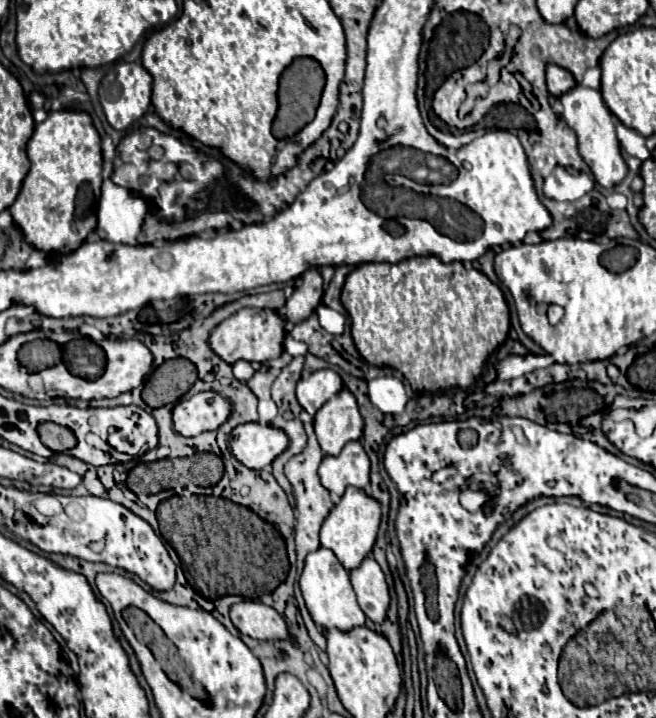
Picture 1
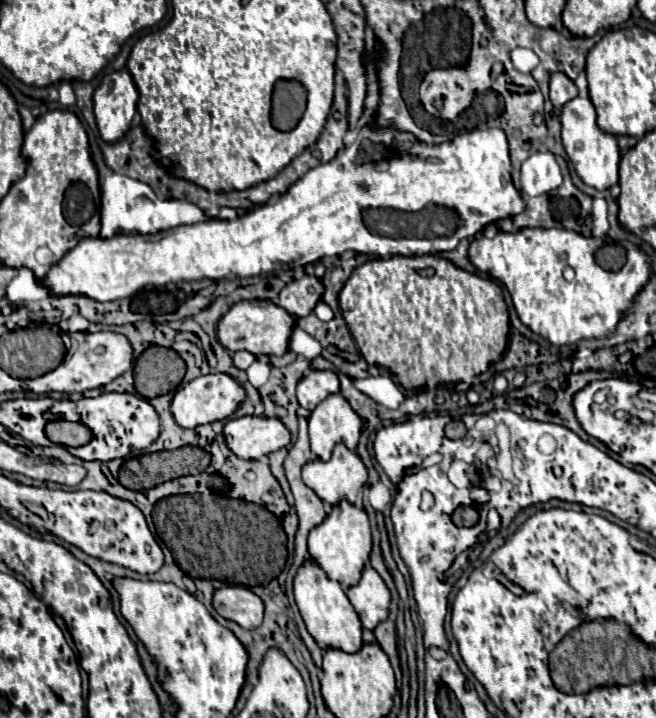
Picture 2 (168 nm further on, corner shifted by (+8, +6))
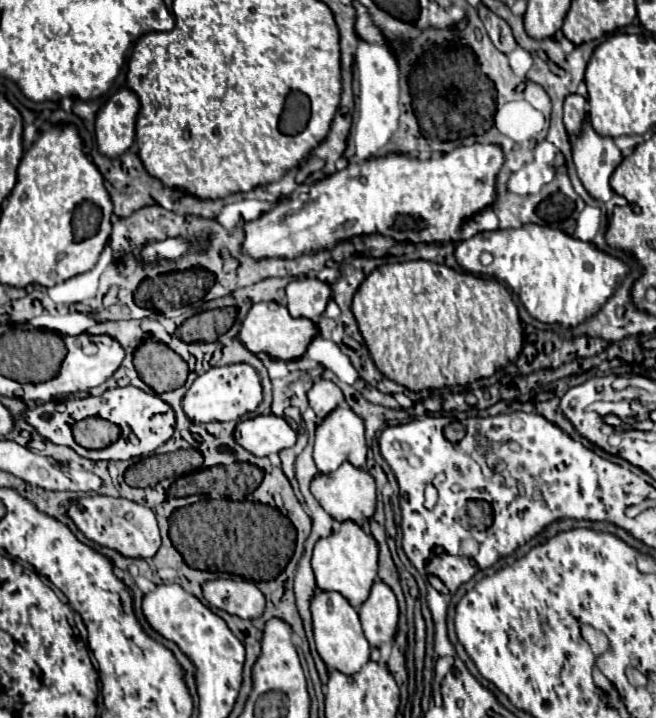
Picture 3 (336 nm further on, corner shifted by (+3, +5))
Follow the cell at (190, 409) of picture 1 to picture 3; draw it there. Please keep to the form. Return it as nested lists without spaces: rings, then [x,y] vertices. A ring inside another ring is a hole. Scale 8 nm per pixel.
[[[236,363],[226,367],[212,367],[204,375],[200,375],[192,387],[184,395],[184,411],[192,421],[232,421],[246,413],[256,411],[262,401],[262,383],[260,375],[252,365]]]

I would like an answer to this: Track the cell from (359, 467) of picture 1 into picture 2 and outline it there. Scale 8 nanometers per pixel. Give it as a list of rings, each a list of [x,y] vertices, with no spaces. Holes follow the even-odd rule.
[[[337,444],[327,462],[313,458],[305,464],[303,482],[329,504],[337,504],[339,500],[355,504],[359,490],[367,482],[367,468],[353,450]]]

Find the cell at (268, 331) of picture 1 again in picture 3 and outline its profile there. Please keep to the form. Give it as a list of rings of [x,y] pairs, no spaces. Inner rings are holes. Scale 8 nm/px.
[[[280,303],[252,305],[252,309],[248,311],[246,319],[242,321],[242,329],[240,329],[240,339],[246,345],[246,349],[250,349],[252,353],[266,351],[270,357],[284,359],[284,361],[300,359],[316,335],[318,335],[318,327],[314,321],[304,319],[304,317],[298,317],[298,319],[290,317],[288,309]]]

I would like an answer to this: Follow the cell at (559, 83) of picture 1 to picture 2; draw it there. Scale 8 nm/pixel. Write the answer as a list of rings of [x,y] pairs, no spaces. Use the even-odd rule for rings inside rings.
[[[553,72],[549,78],[549,98],[555,110],[561,110],[561,106],[575,96],[577,96],[577,88],[573,80],[569,80],[563,72]]]

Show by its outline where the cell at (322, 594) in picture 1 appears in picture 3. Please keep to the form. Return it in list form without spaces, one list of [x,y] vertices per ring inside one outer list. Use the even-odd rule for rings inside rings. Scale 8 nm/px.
[[[316,591],[312,597],[312,623],[314,623],[314,639],[316,651],[326,663],[328,669],[354,675],[370,661],[370,645],[362,633],[358,611],[338,593],[324,593]]]

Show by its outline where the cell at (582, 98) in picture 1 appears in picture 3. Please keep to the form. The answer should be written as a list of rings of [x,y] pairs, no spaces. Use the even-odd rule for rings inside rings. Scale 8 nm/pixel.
[[[586,121],[582,127],[580,137],[572,139],[572,155],[578,177],[586,191],[602,201],[608,203],[614,197],[610,189],[610,175],[620,165],[622,155],[616,147],[612,137],[600,137],[592,125]]]

